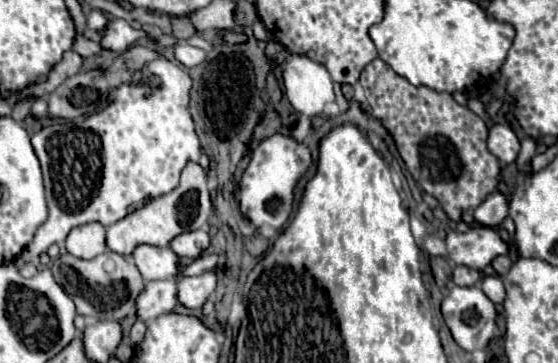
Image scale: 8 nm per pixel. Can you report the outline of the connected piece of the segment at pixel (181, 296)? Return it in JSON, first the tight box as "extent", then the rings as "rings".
{"extent":[177,272,217,310],"rings":[[[213,272],[181,278],[177,284],[177,302],[189,310],[199,310],[205,304],[205,300],[215,292],[215,286],[217,278]]]}

